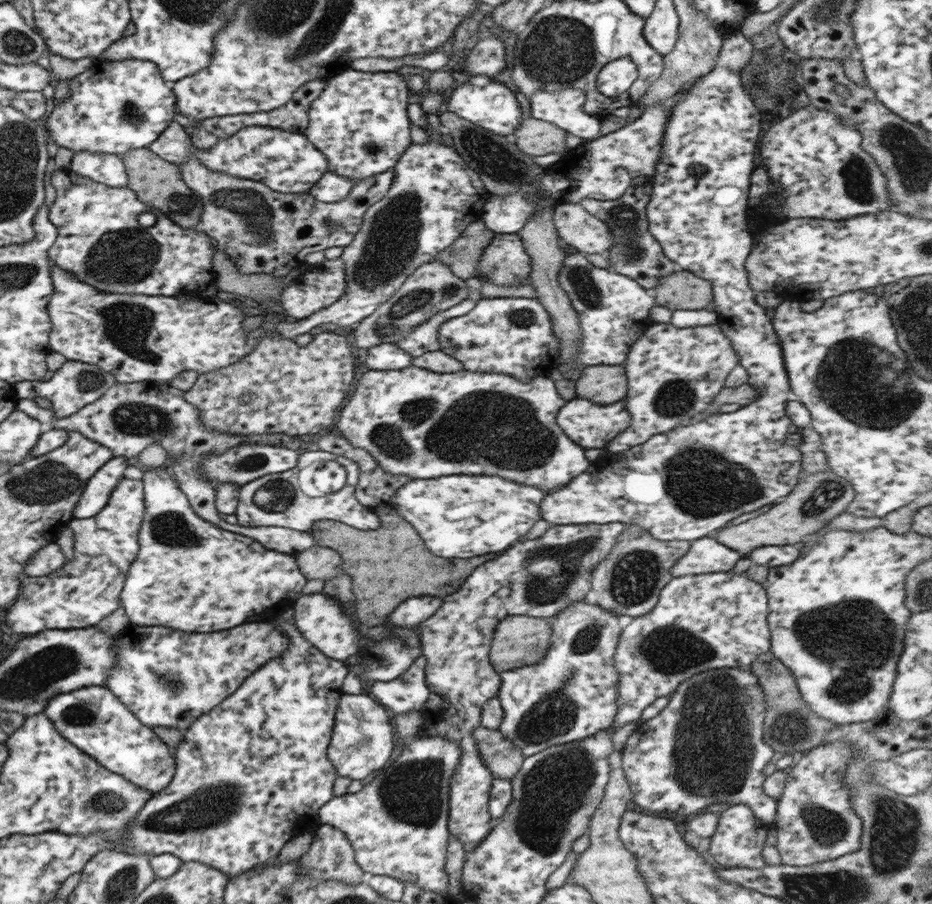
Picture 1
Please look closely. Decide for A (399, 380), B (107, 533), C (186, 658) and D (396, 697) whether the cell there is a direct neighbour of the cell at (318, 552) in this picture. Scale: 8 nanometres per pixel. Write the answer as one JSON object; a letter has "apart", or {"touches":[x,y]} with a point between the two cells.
{"A":"apart","B":"apart","C":"apart","D":"apart"}

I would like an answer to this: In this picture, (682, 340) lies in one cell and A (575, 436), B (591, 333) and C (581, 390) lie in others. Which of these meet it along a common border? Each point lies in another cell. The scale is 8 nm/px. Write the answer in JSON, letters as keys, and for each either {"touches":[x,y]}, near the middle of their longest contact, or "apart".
{"A":{"touches":[624,427]},"B":{"touches":[631,342]},"C":{"touches":[625,380]}}

